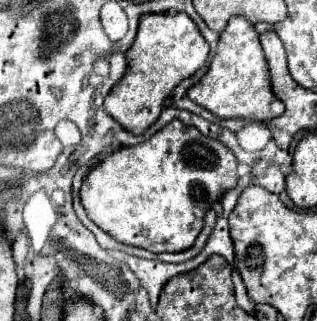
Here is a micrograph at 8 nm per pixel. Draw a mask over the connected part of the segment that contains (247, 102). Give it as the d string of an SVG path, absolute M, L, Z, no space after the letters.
M232 16L228 20L206 76L194 84L186 96L222 120L246 118L254 122L270 122L284 112L284 104L270 90L268 64L258 42L258 34L244 16Z

